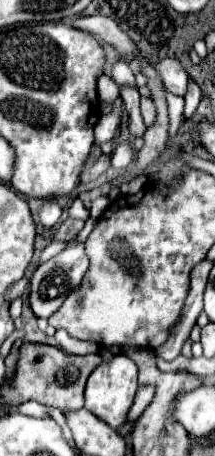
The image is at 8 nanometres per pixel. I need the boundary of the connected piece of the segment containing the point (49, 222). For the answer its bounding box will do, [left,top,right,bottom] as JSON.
[40,201,62,227]

